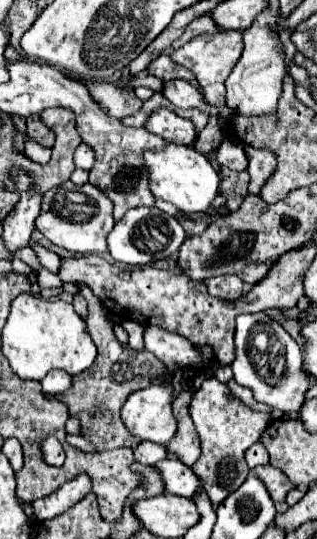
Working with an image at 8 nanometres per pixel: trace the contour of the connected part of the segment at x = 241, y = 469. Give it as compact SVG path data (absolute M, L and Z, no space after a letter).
M206 378L198 390L192 392L192 400L188 406L190 418L198 430L202 442L202 454L192 466L196 476L202 480L212 506L216 508L226 496L238 490L248 478L248 464L244 460L244 452L260 440L262 432L270 424L270 414L250 410L240 398L232 396L230 388L216 378Z

